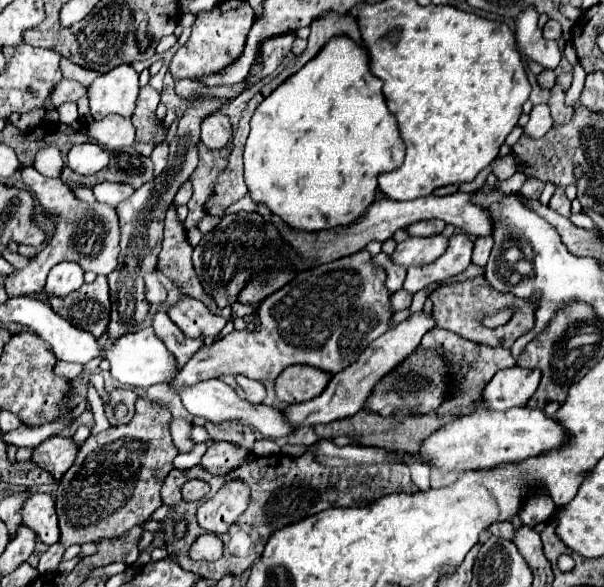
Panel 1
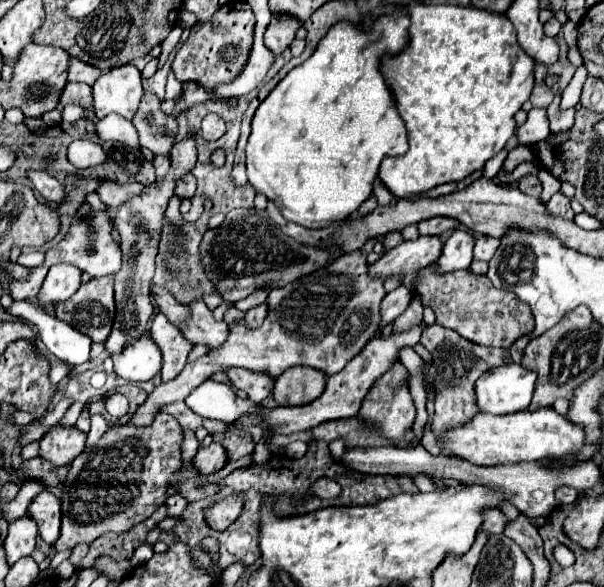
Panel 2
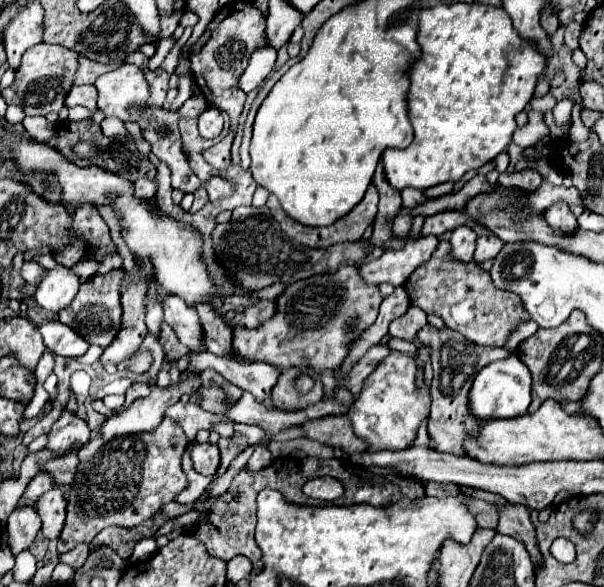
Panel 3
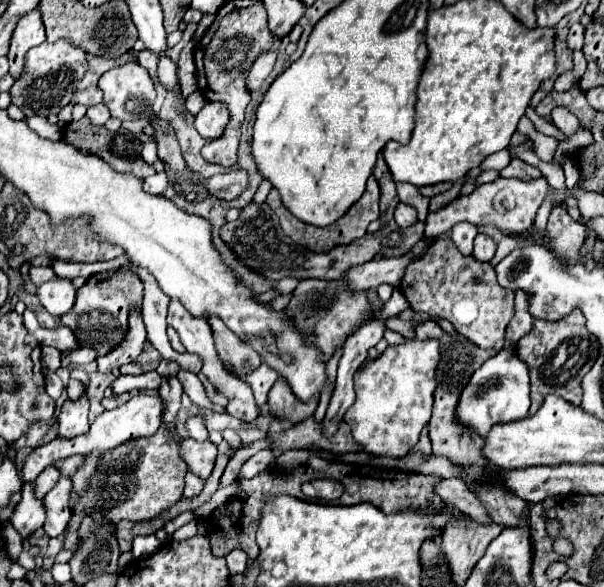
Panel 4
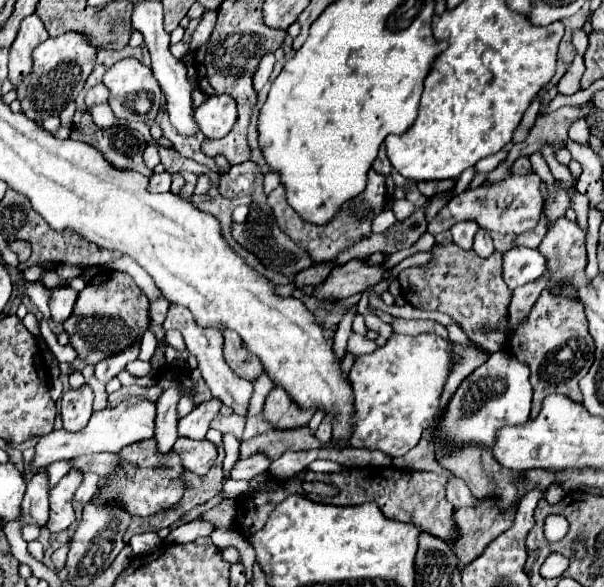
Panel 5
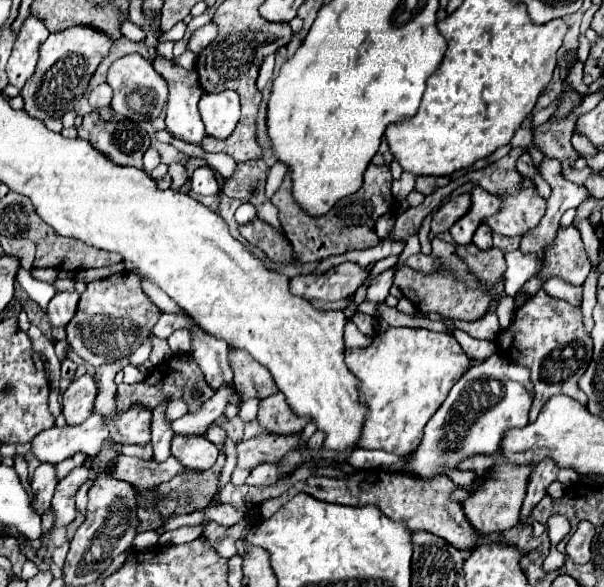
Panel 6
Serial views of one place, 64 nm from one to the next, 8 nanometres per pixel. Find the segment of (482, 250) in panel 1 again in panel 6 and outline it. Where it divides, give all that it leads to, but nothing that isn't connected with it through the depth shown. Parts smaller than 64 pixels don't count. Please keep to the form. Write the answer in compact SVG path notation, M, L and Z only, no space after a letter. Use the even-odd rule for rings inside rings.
M480 224L480 228L476 230L476 234L474 234L474 244L476 244L480 250L492 248L492 230L490 230L486 224Z

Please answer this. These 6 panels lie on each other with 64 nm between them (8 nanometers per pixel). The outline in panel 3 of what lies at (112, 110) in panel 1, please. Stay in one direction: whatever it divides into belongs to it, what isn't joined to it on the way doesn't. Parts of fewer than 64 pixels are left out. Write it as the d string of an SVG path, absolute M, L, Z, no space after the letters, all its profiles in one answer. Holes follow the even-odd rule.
M122 64L102 74L94 86L98 90L98 110L102 110L104 116L118 116L124 122L132 122L148 106L144 72L134 64Z

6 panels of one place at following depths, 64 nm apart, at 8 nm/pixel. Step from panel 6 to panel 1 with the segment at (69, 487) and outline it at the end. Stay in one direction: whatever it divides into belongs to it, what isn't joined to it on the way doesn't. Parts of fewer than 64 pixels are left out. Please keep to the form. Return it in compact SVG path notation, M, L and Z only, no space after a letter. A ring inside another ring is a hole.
M34 494L22 504L22 524L34 530L34 534L46 546L52 546L60 540L54 498L48 494Z

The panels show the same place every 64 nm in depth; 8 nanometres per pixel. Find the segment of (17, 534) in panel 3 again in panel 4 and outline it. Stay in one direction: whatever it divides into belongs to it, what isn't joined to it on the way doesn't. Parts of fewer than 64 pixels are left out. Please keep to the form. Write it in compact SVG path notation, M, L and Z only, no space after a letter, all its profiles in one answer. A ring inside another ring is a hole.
M32 482L24 484L22 490L22 500L14 510L14 516L10 518L10 524L14 526L14 530L22 536L28 538L30 534L34 534L38 528L42 528L44 524L44 504L42 500L36 500L34 492L32 492Z

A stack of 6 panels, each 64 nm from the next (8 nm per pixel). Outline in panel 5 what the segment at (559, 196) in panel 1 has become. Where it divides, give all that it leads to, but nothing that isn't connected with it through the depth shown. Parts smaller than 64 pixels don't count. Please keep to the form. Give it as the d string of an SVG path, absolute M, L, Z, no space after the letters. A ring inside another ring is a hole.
M566 216L556 218L538 250L546 256L548 268L554 278L570 276L576 270L586 268L586 248L584 248L584 230L570 222Z

